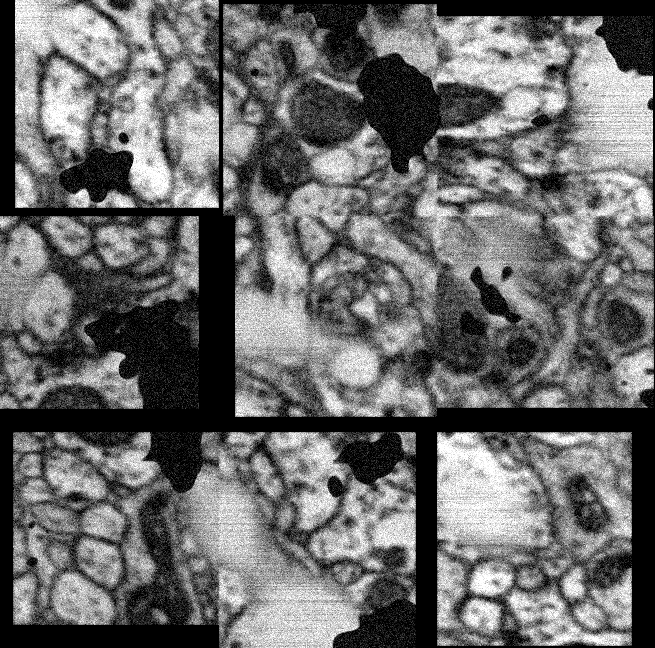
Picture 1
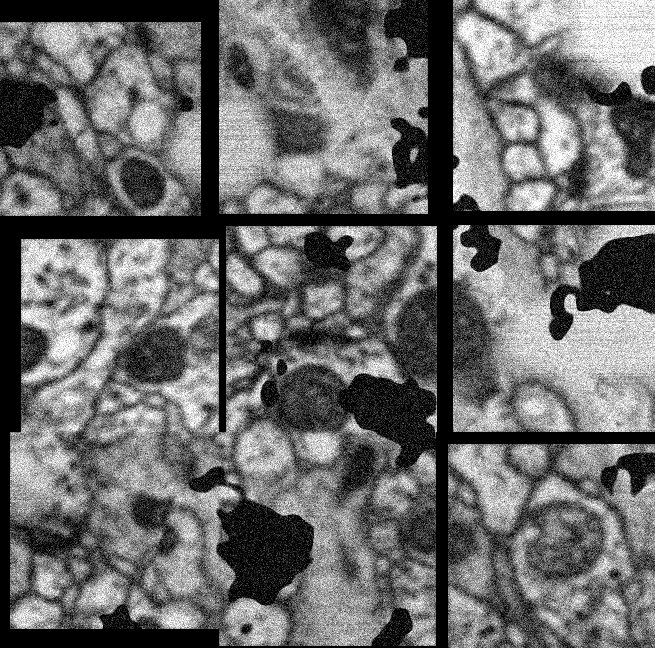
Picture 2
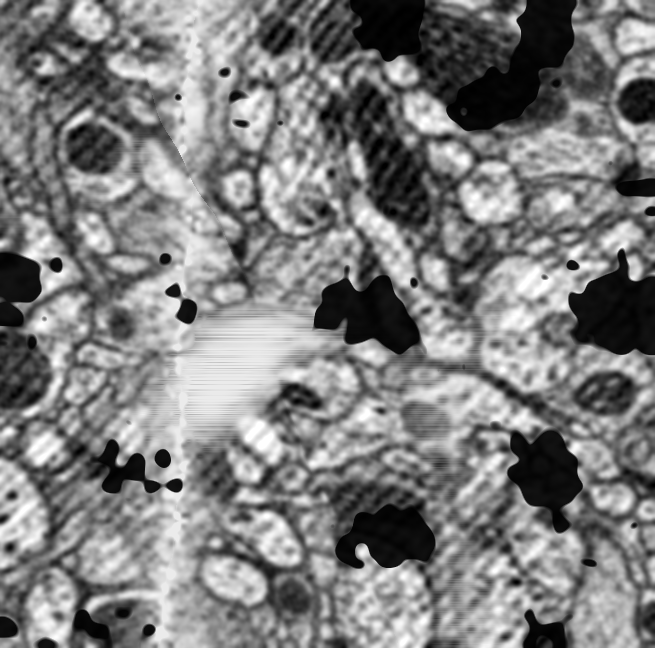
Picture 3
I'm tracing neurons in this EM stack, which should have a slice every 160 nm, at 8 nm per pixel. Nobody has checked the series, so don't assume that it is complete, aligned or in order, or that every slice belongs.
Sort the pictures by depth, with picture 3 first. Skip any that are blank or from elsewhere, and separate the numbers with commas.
3, 2, 1

